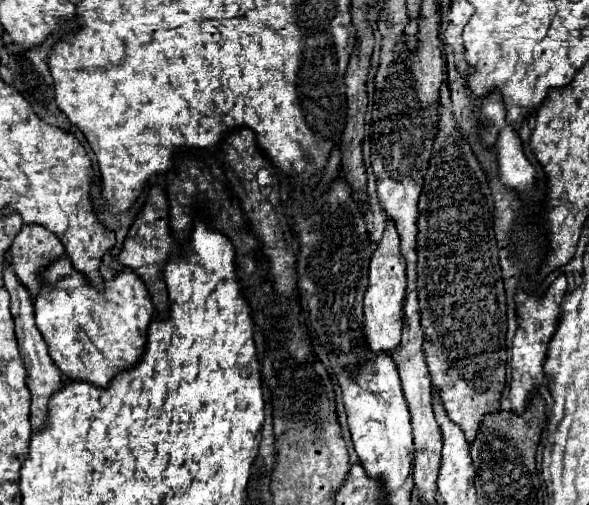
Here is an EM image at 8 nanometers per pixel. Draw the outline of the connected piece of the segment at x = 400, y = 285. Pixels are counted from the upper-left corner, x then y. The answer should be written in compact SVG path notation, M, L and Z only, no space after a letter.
M388 222L382 242L378 244L368 274L368 288L364 294L364 332L370 350L376 354L390 354L400 346L402 334L402 306L406 296L406 260L400 252L400 238L396 226Z

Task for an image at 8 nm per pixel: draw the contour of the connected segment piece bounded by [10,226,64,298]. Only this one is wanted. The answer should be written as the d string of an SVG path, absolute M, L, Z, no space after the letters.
M24 226L16 236L10 262L14 274L22 280L32 298L40 292L40 268L48 264L48 260L58 260L64 254L62 242L40 226Z

